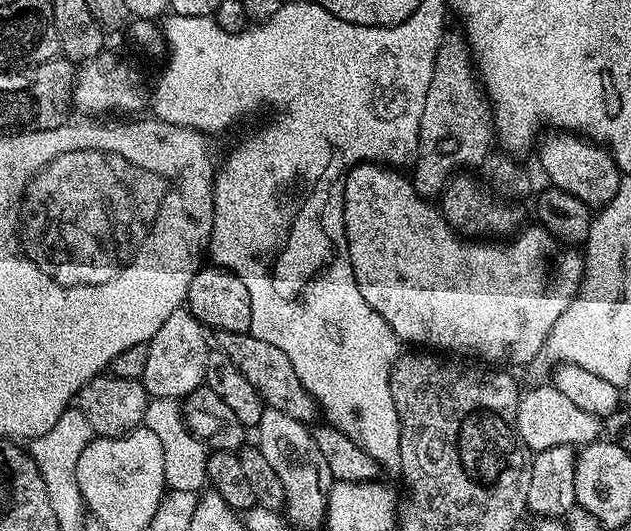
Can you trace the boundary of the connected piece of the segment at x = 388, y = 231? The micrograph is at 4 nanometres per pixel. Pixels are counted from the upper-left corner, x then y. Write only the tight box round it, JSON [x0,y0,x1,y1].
[344,162,584,366]

